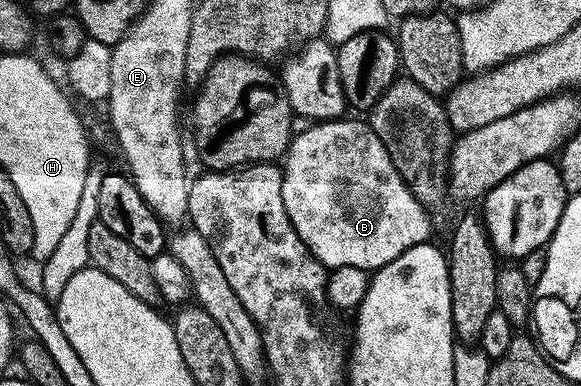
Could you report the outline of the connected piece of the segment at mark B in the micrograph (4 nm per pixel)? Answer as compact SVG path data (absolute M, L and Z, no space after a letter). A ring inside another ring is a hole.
M345 119L314 123L314 128L301 133L298 131L292 137L283 157L283 204L287 206L287 214L299 238L303 238L307 250L311 250L313 257L326 269L355 266L376 270L399 258L399 254L411 250L411 246L430 239L430 213L415 198L415 194L411 194L404 178L391 162L383 142L368 123Z

